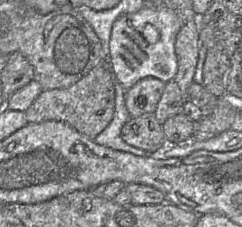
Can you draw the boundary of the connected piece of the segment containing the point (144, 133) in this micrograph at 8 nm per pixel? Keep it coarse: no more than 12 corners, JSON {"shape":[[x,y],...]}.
{"shape":[[154,113],[130,117],[121,128],[129,145],[155,152],[166,143]]}

